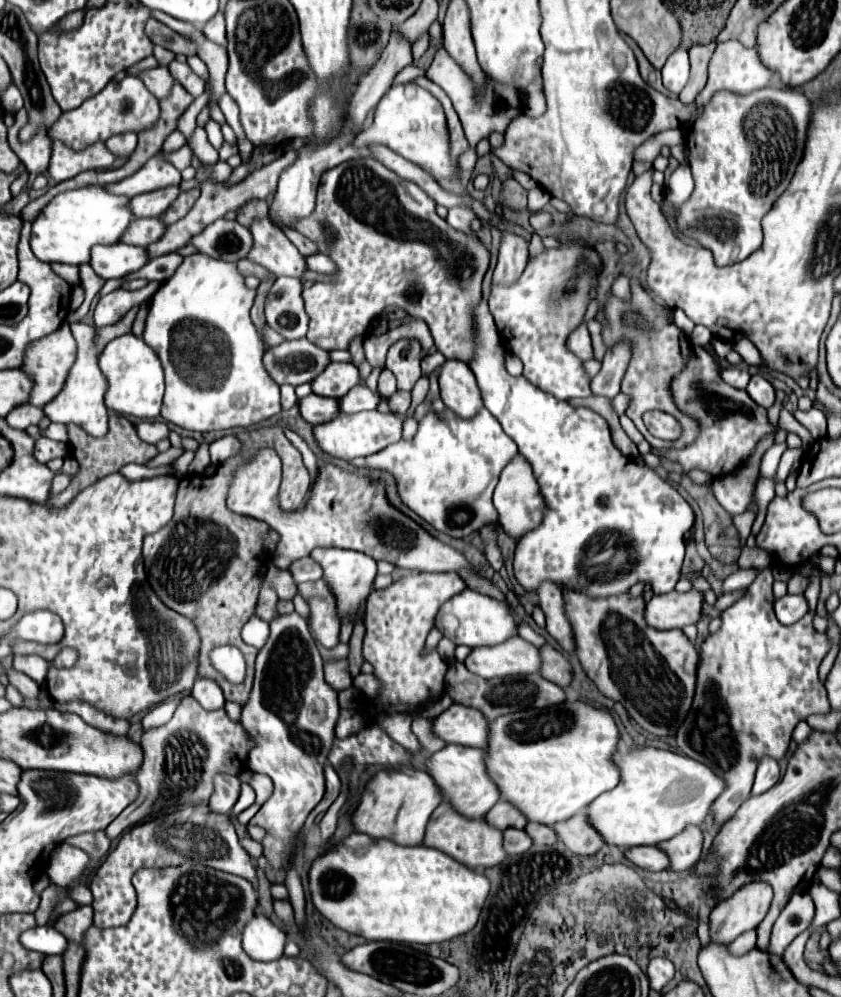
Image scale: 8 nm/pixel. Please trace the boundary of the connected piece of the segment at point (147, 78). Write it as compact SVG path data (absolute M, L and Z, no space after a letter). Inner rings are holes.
M158 66L158 68L150 68L150 70L144 70L138 74L138 78L142 78L144 86L158 98L166 98L170 94L170 88L172 88L172 82L174 78L170 76L168 68L166 66Z

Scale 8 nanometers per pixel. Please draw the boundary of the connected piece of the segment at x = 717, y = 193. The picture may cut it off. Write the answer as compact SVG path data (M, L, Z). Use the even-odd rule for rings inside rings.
M760 88L750 94L716 92L704 106L702 116L692 124L686 136L688 164L696 188L688 202L680 206L678 232L698 240L704 248L712 250L718 266L742 262L762 246L760 220L782 196L794 178L796 164L800 164L808 140L808 128L812 120L812 102L794 88Z

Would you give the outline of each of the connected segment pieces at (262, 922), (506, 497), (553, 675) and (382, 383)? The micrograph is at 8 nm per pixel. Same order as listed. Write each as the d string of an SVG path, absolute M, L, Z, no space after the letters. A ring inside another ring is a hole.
M256 914L244 924L242 930L242 948L246 954L260 962L278 960L286 944L286 934L272 920L262 914Z
M520 454L502 470L500 482L494 490L494 506L498 510L498 522L514 538L524 536L526 532L530 532L532 528L536 528L540 524L542 512L544 512L542 508L546 508L546 502L538 492L538 482L532 474L530 464Z
M550 644L540 648L542 652L542 676L554 684L558 684L560 688L570 686L572 682L572 666L568 662L568 658L564 654L560 654L556 648L552 648Z
M384 368L384 370L380 372L380 378L378 378L378 392L380 392L384 398L388 398L390 394L396 392L396 378L394 378L394 374L392 374L388 368Z

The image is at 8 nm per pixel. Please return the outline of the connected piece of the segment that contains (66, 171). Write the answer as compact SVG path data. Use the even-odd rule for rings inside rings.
M52 140L52 154L48 176L56 182L70 180L72 176L86 170L106 170L112 168L116 156L104 146L104 142L96 142L82 150L72 150L60 140Z

